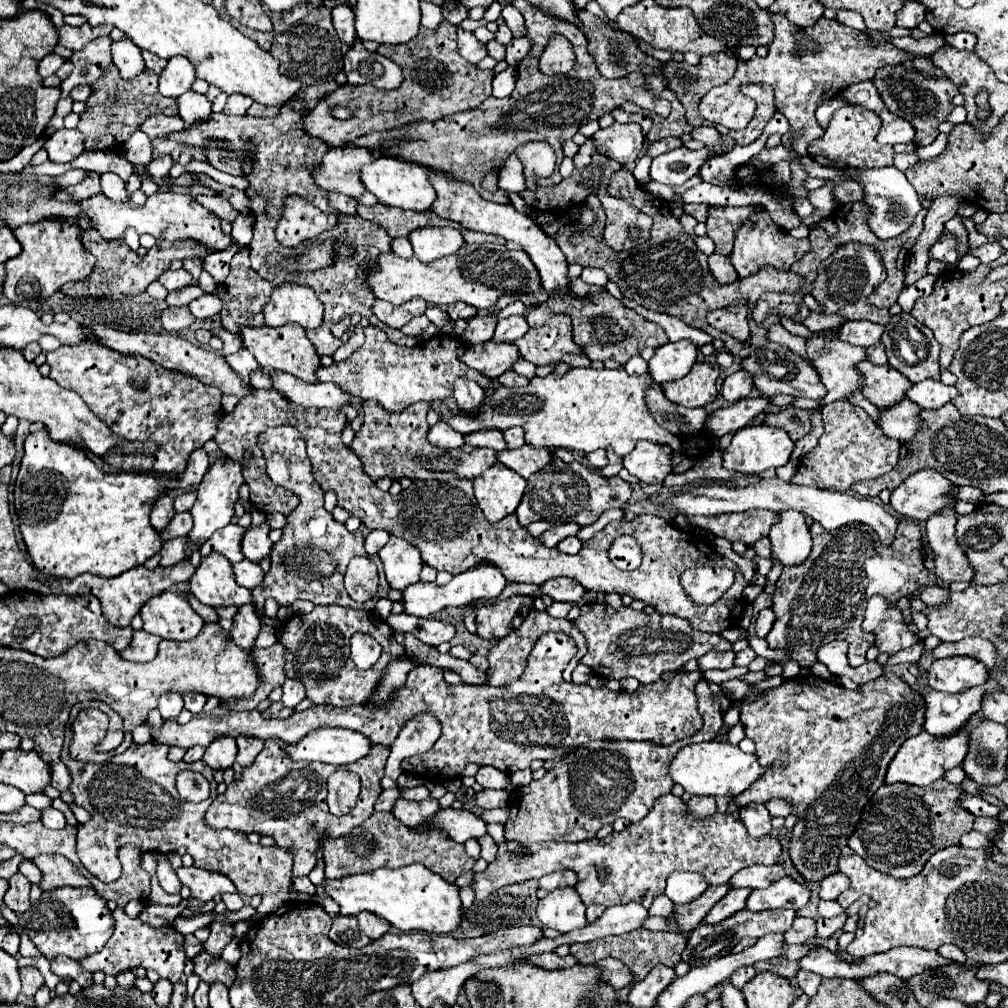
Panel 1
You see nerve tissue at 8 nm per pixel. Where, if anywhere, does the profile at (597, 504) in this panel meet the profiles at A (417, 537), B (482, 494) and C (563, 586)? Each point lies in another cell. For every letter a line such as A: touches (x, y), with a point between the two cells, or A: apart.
A: touches (519, 521)
B: touches (522, 496)
C: apart

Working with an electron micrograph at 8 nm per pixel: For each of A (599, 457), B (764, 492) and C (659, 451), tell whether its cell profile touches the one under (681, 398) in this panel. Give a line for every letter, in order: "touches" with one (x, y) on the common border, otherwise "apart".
A: apart
B: apart
C: apart

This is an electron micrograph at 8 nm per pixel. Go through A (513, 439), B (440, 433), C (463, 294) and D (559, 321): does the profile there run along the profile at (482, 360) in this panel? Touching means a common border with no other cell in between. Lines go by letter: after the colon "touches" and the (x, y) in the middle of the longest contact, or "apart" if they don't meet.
A: apart
B: apart
C: apart
D: touches (517, 348)

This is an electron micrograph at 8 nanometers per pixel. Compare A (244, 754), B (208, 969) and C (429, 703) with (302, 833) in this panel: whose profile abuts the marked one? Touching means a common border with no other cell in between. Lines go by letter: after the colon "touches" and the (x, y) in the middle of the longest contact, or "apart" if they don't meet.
A: touches (257, 755)
B: apart
C: touches (276, 739)

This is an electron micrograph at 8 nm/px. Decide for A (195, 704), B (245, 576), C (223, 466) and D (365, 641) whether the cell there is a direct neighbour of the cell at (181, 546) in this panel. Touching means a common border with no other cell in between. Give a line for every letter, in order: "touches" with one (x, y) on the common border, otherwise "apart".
A: apart
B: apart
C: touches (191, 541)
D: apart

